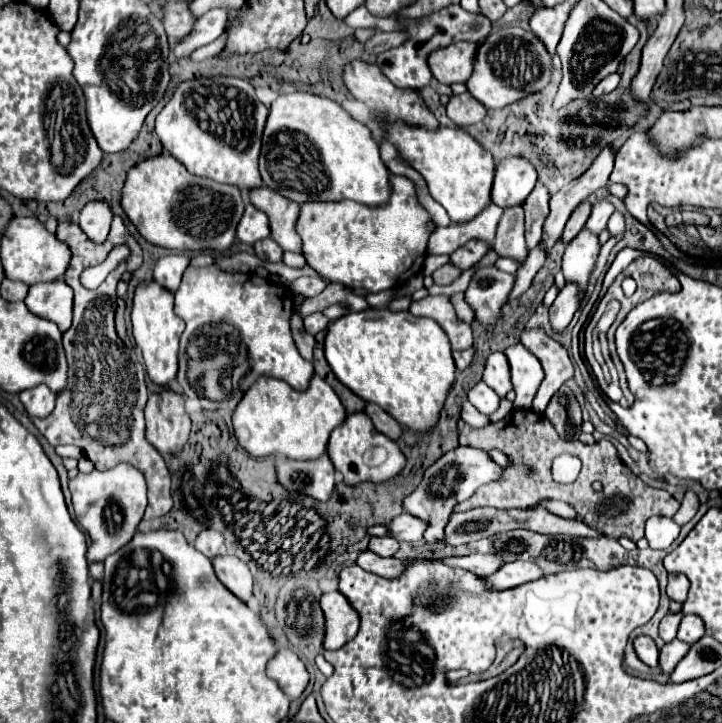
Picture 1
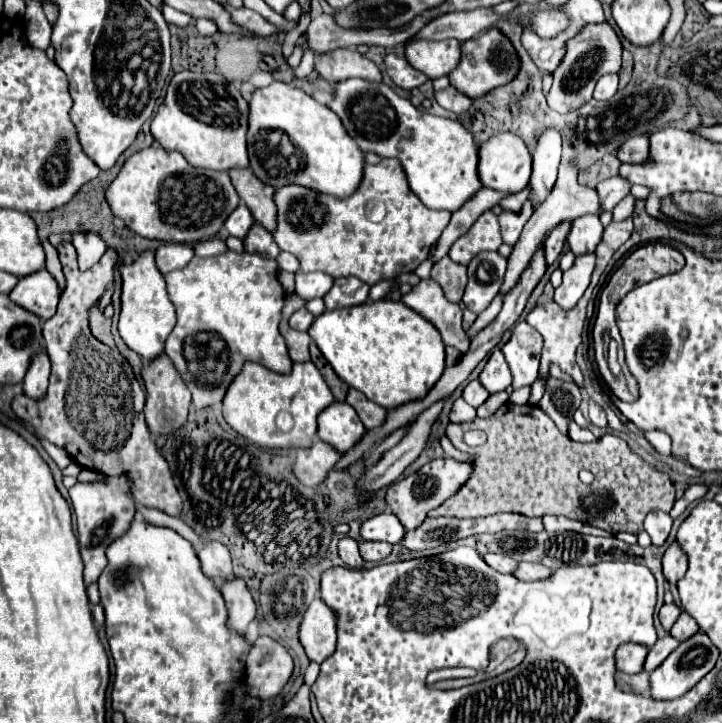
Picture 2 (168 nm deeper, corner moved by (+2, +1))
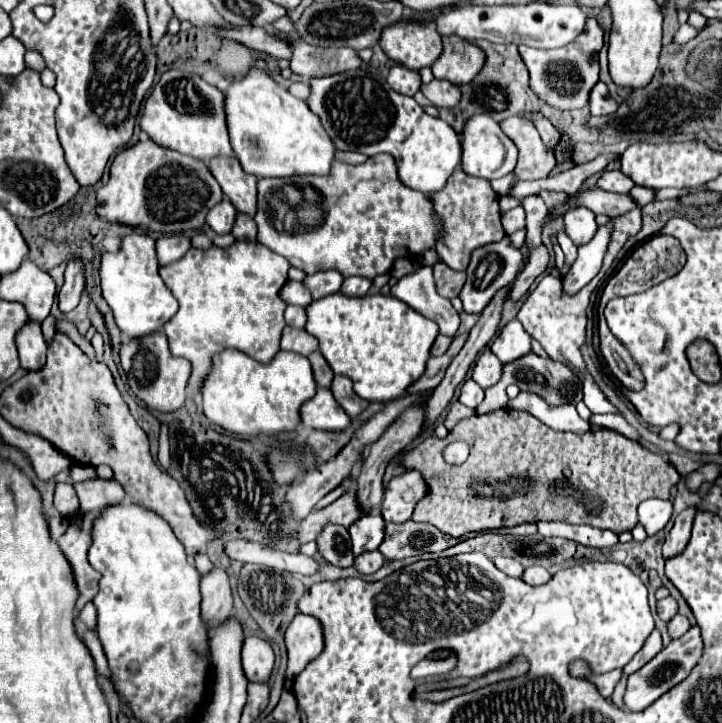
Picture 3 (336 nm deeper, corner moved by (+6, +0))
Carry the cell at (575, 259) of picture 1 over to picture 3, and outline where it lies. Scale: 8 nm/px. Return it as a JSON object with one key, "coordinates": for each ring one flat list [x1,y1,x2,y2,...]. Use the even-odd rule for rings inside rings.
{"coordinates":[[570,209,564,215,564,225,566,225,566,233,568,237,576,243,576,245,584,245,588,243,594,235,596,235,596,221,594,221,594,213,590,209]]}

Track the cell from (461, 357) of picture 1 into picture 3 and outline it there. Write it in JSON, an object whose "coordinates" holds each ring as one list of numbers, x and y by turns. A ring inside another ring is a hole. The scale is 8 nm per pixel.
{"coordinates":[[438,335,436,341,434,341,434,345,432,345,432,349,430,349,430,355,444,355,446,349,450,347,450,343,452,343,452,337]]}

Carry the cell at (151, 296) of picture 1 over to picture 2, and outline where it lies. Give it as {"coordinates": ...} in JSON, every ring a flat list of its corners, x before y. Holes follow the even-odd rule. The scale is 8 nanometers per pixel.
{"coordinates":[[142,252,132,264,120,268,122,274,122,312,118,322,118,332,122,340,144,360,154,360,164,354,164,342,176,326,174,306,166,292,164,276,154,264,154,252]]}

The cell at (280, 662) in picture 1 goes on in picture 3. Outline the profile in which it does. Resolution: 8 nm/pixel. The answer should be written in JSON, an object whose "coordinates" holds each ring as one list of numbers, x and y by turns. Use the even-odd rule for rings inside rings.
{"coordinates":[[246,637,242,645,242,669,248,681,266,683,274,667,274,651,262,637]]}

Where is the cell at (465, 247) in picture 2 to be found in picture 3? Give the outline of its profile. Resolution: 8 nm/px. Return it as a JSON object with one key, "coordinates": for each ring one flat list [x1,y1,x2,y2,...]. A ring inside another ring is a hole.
{"coordinates":[[456,169,448,179,448,185,440,189,440,193,428,197,432,201,436,217,442,217,440,237,436,237,434,249,438,251,440,259,454,271,464,271,470,261,470,253,476,247,488,245,492,241,500,241,506,233,500,223,500,209,498,209,498,195,490,187,490,181,466,175,462,169]]}

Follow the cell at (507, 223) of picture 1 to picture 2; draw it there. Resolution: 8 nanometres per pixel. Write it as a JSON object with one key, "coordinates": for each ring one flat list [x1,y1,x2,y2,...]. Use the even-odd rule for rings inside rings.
{"coordinates":[[524,202,524,206,520,208,520,212,504,210,504,212,498,216,502,240,504,240,508,246,514,246,514,244,516,244,516,240,520,238,522,228,524,228,524,224,530,220,532,212,534,212,534,210,532,210,532,204]]}

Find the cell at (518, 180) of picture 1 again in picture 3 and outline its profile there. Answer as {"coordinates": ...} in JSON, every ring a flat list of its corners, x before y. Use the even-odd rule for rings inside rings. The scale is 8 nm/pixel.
{"coordinates":[[480,113,476,117,470,117,464,123,462,135,460,135,460,143,462,143,462,169,464,173,472,175,472,177,482,177,482,179,498,179,504,177,508,173,514,171,516,167,516,159,518,159,518,149,512,143,512,139,508,139,502,129,498,127,496,121,492,121,492,117,488,117,486,113]]}

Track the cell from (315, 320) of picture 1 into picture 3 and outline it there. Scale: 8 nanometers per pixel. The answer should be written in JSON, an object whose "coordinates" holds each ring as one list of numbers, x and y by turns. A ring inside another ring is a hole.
{"coordinates":[[288,305,286,307,286,323,290,327,304,327,306,325,306,309,298,305]]}

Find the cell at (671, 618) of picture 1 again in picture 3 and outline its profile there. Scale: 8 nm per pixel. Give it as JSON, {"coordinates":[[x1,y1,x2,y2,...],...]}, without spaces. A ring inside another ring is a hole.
{"coordinates":[[666,597,666,599,660,599,658,601,658,615,662,621,670,621,674,615,678,613,678,603,674,597]]}

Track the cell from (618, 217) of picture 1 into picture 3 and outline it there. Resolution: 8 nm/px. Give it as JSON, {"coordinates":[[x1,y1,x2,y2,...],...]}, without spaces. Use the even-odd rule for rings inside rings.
{"coordinates":[[638,185,632,187,632,191,630,191,630,197,636,197,636,201,640,205,646,205,646,203,654,201,654,195,656,195,654,189,644,189,644,187,638,187]]}

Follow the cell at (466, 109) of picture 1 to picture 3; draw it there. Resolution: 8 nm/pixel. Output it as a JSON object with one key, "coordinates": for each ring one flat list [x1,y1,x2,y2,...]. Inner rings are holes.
{"coordinates":[[432,79,430,83,422,85,420,91,436,107,456,107,460,101,460,89,448,81,444,81,444,79]]}

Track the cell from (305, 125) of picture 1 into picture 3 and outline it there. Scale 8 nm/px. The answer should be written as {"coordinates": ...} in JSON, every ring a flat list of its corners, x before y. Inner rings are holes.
{"coordinates":[[254,67,240,81,232,81,224,91,224,111,232,149,250,175,290,177,290,175,326,175,334,159,334,143,310,111,306,101,292,97,268,73]]}

